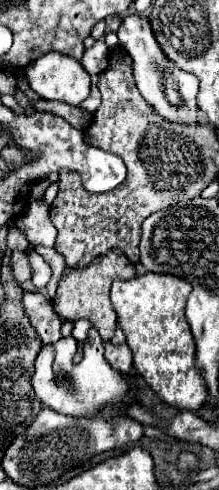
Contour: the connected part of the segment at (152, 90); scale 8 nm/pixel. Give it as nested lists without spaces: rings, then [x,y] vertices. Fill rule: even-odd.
[[[127,16],[119,30],[117,30],[119,42],[121,46],[127,50],[127,54],[133,58],[133,76],[137,82],[139,92],[143,94],[143,98],[155,108],[155,112],[159,112],[159,116],[163,116],[165,120],[171,120],[173,124],[197,124],[199,122],[199,110],[197,110],[197,88],[199,88],[199,80],[197,76],[179,70],[175,64],[171,64],[171,60],[161,52],[149,20],[143,16]]]

